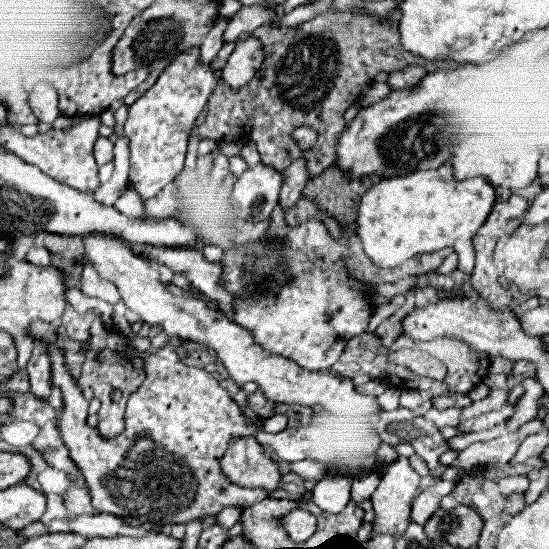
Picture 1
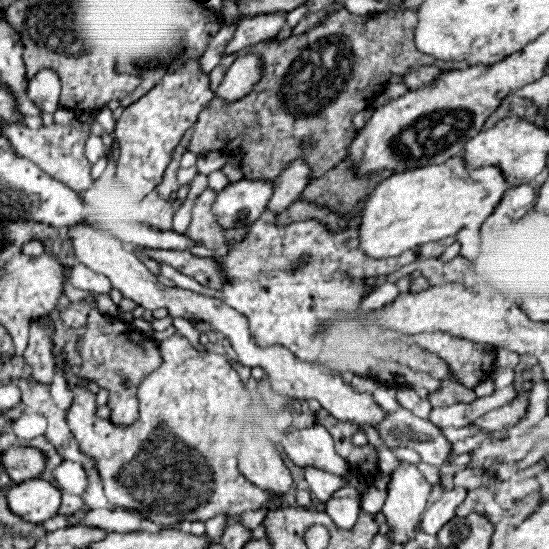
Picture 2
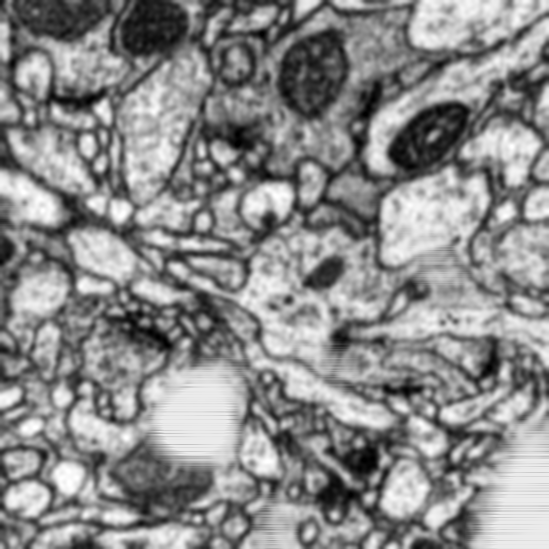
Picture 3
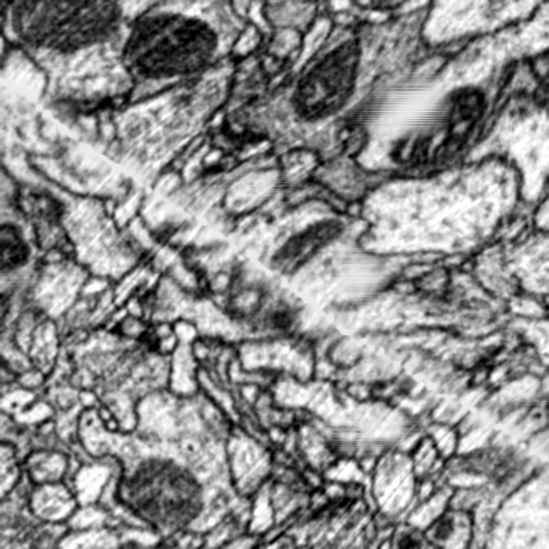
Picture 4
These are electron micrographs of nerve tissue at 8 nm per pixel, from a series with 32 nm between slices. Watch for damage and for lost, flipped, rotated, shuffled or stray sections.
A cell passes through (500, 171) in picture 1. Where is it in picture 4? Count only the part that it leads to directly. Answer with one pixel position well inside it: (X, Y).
(536, 143)

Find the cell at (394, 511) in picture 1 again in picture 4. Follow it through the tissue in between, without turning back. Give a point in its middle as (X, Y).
(393, 483)

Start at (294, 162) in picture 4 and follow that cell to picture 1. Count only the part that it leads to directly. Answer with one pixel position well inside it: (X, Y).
(296, 178)

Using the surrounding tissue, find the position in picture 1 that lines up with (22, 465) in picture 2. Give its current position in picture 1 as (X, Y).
(10, 471)

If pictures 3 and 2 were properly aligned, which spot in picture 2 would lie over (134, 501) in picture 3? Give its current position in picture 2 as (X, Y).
(139, 506)

